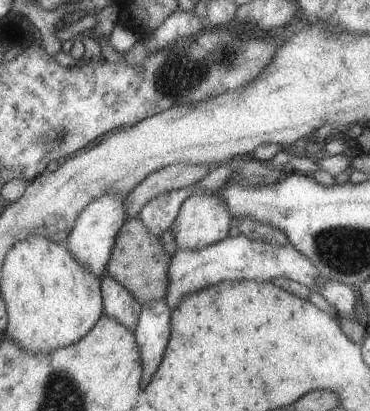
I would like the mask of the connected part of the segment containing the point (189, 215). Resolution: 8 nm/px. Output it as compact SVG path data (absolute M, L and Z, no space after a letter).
M202 192L181 203L170 229L176 248L199 250L224 239L231 225L225 203L213 193Z

